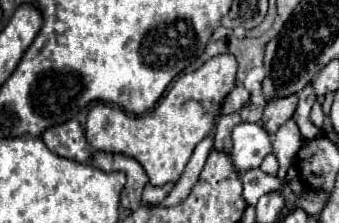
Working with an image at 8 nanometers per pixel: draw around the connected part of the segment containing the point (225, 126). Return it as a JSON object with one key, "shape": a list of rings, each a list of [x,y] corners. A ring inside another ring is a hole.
{"shape":[[[229,113],[229,115],[221,115],[215,129],[213,129],[213,149],[215,151],[231,151],[231,131],[235,125],[241,123],[241,115],[239,113]]]}

